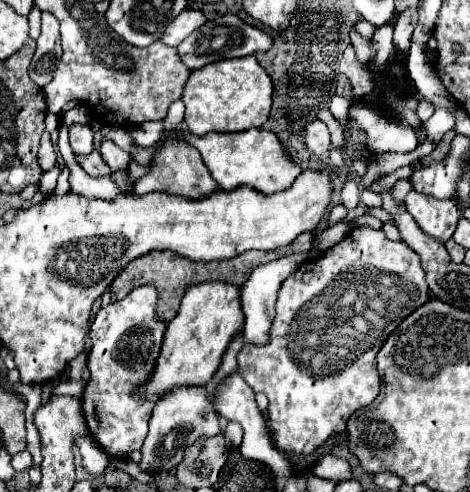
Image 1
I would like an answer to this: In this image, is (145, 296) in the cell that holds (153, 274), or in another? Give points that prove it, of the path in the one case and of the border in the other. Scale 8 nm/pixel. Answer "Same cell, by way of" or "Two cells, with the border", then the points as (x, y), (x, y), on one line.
Two cells, with the border (114, 301), (123, 300), (135, 288), (153, 286), (156, 293), (158, 293), (156, 303), (157, 316), (166, 323)

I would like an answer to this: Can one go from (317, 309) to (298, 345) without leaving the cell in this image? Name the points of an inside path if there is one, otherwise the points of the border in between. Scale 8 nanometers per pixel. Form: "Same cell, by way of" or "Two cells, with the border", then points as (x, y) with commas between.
Same cell, by way of (304, 326)

